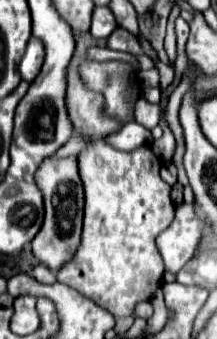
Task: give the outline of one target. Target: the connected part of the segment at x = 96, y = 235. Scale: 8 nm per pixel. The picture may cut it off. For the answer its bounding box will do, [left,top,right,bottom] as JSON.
[56,33,176,317]

